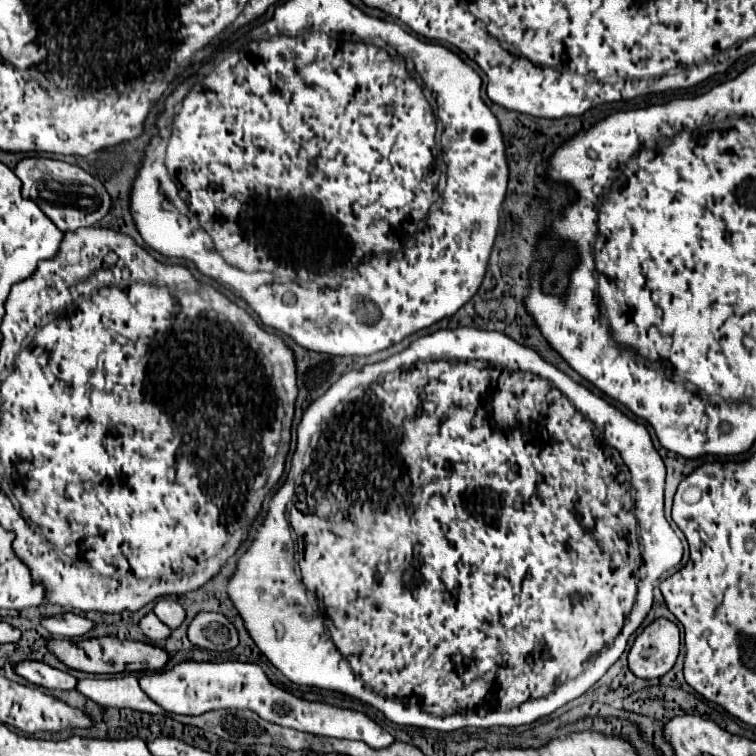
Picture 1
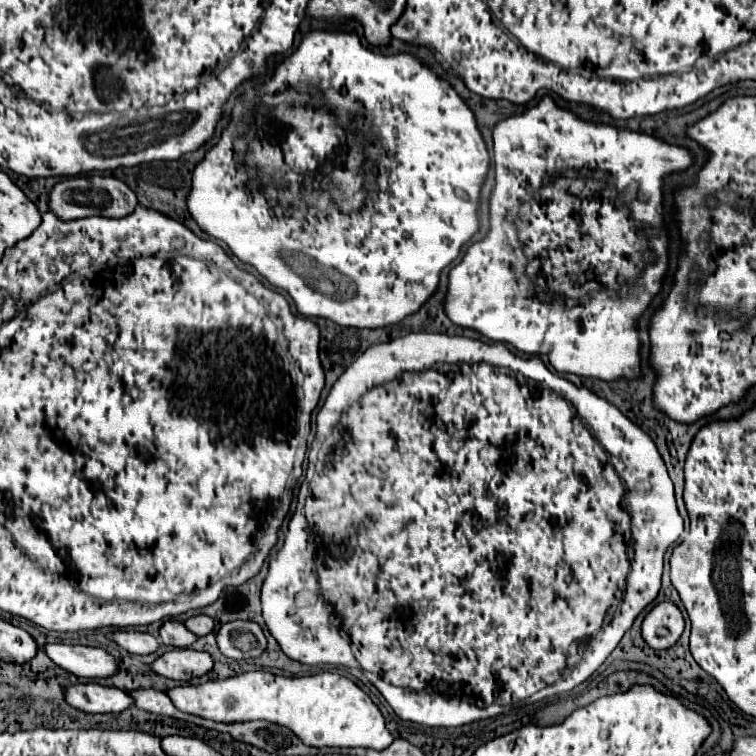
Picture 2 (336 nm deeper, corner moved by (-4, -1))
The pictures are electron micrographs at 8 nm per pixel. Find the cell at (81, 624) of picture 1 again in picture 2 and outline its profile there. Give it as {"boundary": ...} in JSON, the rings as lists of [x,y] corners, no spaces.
{"boundary":[[[115,631],[113,633],[113,641],[117,645],[121,645],[123,649],[127,649],[129,653],[137,653],[137,655],[149,655],[155,653],[159,649],[159,641],[149,635],[149,633],[141,633],[141,631]]]}

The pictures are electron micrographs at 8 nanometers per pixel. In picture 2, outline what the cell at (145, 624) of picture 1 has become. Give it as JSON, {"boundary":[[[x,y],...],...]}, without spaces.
{"boundary":[[[169,619],[163,623],[163,627],[159,629],[161,641],[163,645],[171,645],[171,647],[191,647],[193,641],[197,639],[197,635],[193,635],[181,621],[177,619]]]}

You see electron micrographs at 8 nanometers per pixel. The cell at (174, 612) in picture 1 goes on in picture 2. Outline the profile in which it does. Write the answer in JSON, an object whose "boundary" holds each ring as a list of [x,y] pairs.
{"boundary":[[[195,615],[195,617],[189,617],[185,621],[187,629],[193,631],[197,637],[203,637],[203,635],[209,635],[213,629],[215,629],[215,621],[207,615]]]}

